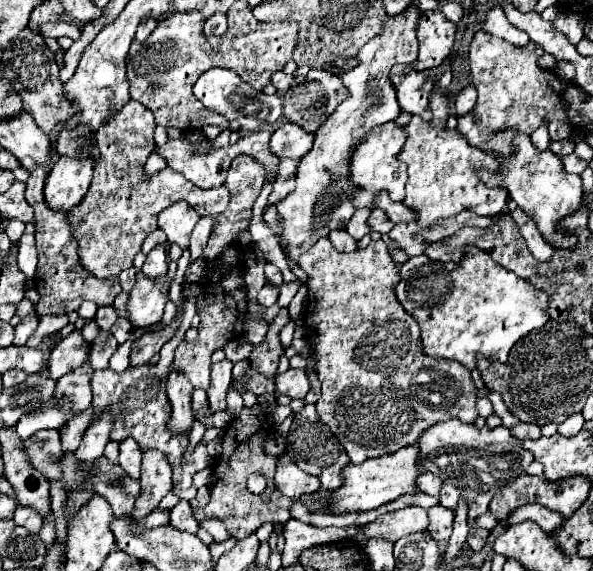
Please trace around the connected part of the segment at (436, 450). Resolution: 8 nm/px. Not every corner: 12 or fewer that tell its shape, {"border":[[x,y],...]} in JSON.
{"border":[[446,420],[418,440],[422,466],[460,490],[468,520],[534,454],[508,428]]}

